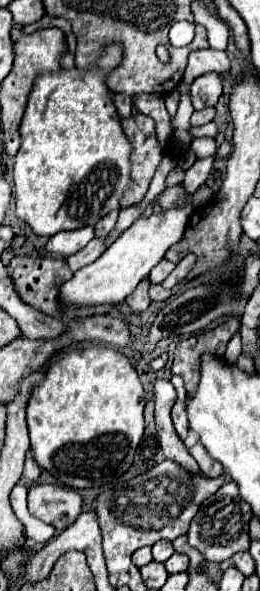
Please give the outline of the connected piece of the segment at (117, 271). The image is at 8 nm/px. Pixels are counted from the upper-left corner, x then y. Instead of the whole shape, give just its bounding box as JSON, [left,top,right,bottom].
[60,201,192,307]

